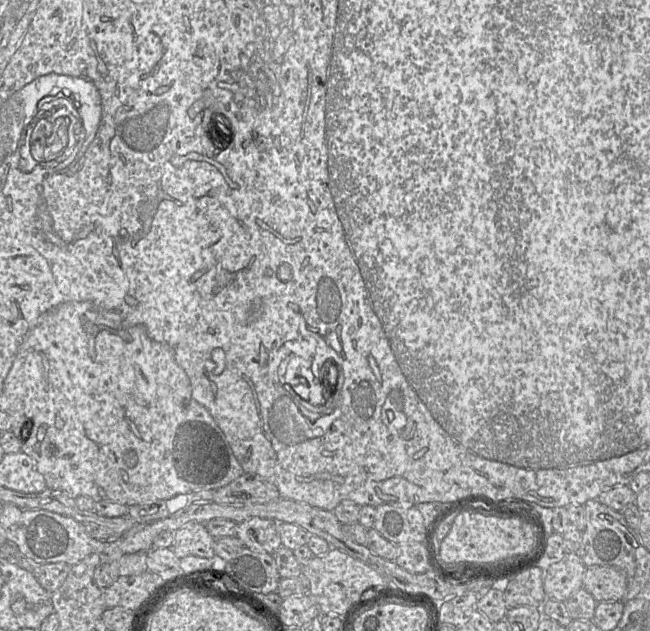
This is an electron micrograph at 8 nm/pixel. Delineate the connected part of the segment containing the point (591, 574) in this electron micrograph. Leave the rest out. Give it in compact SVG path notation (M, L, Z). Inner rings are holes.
M612 566L587 567L582 588L597 602L622 601L627 591L627 578Z

